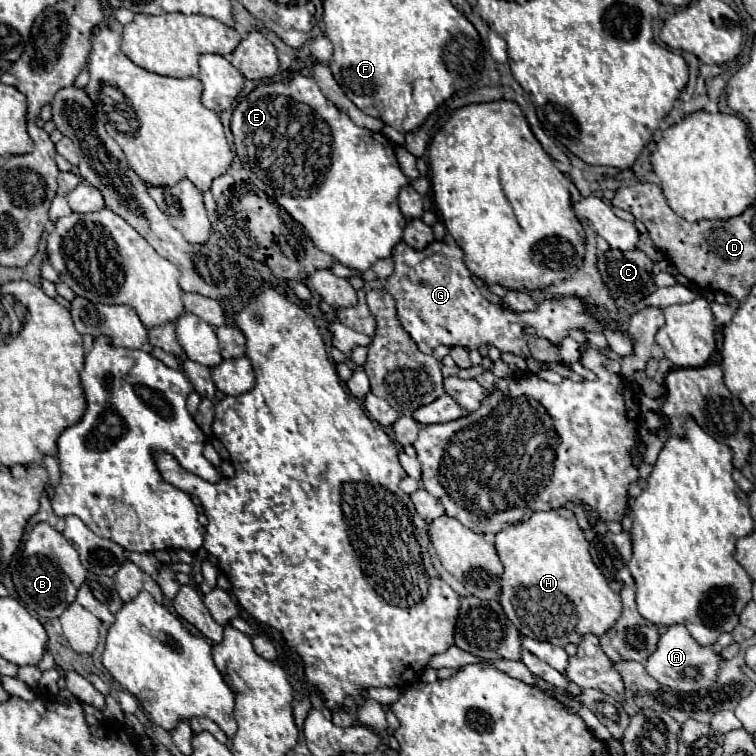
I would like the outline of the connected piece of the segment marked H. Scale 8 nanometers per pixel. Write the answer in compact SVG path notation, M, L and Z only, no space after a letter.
M568 508L534 512L528 520L500 530L496 534L496 552L504 564L504 574L500 578L502 591L499 602L502 602L508 620L518 626L522 636L544 640L556 646L566 646L568 642L578 644L584 634L602 636L620 618L620 596L610 590L606 578L594 566L588 552L588 540L584 538L576 516Z

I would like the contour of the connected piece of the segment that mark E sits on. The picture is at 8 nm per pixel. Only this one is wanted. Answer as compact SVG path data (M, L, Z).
M292 72L286 80L282 82L270 82L270 84L258 84L256 90L252 90L234 110L234 116L232 116L232 134L234 134L234 144L236 144L236 154L242 162L242 166L246 168L248 172L248 178L260 188L264 190L270 198L274 198L296 222L300 222L304 226L304 230L308 232L308 236L312 238L314 246L326 254L330 254L332 258L336 258L340 264L348 266L350 270L368 270L370 266L374 266L374 262L382 260L382 258L390 258L392 256L392 250L394 246L402 240L402 230L406 226L406 220L402 216L402 212L398 210L398 190L406 184L410 184L410 180L404 176L404 172L400 170L398 166L398 160L396 160L396 154L394 154L394 146L392 142L380 134L380 132L372 132L372 130L366 130L366 128L360 128L356 126L348 114L344 114L342 110L338 110L324 94L322 90L318 88L316 80L314 78L306 78L302 76L300 72Z

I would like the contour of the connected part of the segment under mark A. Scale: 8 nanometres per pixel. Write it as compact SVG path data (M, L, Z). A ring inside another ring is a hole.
M670 626L660 634L656 650L646 660L646 670L652 678L656 678L660 684L668 688L696 692L696 690L706 690L716 682L720 662L722 658L710 646L706 648L698 646L698 642L694 642L694 638L684 626Z

